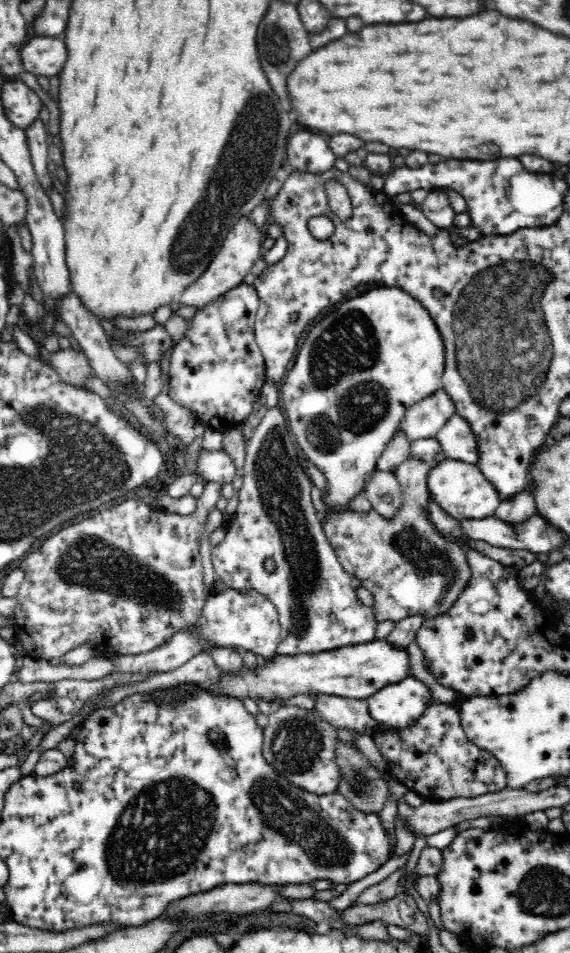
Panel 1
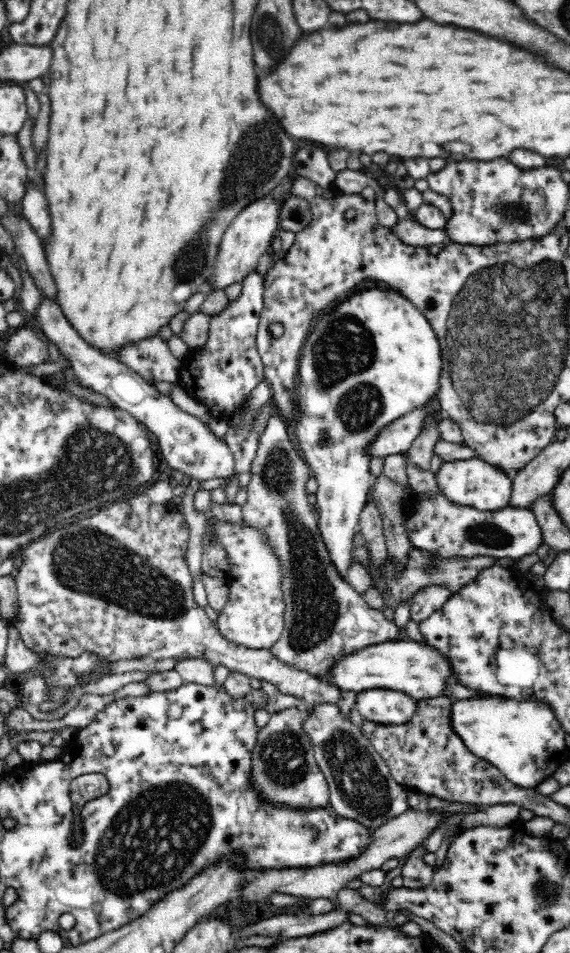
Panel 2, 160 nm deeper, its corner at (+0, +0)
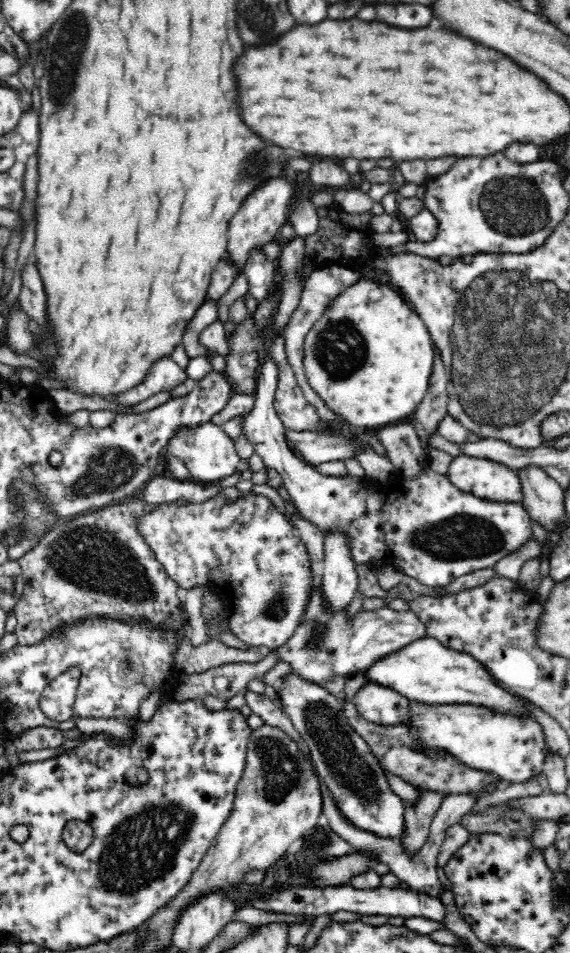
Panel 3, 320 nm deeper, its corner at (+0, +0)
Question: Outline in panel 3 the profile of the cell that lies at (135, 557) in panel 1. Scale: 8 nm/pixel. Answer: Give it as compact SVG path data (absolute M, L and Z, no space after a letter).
M138 498L56 523L30 552L17 560L24 581L22 596L13 610L17 616L14 631L19 644L30 646L34 642L42 642L60 626L88 618L111 616L126 622L147 620L149 624L161 628L180 628L188 622L185 606L178 598L178 585L166 574L162 564L154 557L150 545L136 531L136 518L150 510L154 510L154 505L146 504Z

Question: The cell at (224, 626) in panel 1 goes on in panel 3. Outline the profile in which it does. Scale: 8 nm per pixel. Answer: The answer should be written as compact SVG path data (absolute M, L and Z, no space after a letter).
M258 489L257 491L242 492L242 495L235 497L227 497L224 495L216 495L204 502L183 502L179 503L178 500L172 502L162 502L162 504L154 505L154 510L144 512L136 518L136 531L142 535L144 541L150 545L154 557L162 564L162 568L166 574L176 582L180 588L190 590L195 587L210 588L216 594L227 608L229 626L233 633L242 642L246 642L250 646L267 646L270 649L281 647L295 632L296 629L302 624L303 614L308 604L310 604L311 588L314 587L314 572L312 571L308 551L302 541L298 531L292 526L289 516L282 509L281 504L272 493Z

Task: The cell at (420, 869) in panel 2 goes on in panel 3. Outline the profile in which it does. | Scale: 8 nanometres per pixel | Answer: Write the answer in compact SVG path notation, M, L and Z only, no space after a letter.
M414 786L418 791L419 800L416 803L404 803L404 840L401 844L407 852L418 852L430 837L431 825L440 810L442 802L448 798L445 792L428 790Z

